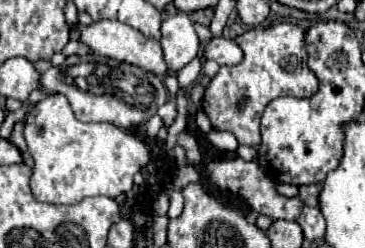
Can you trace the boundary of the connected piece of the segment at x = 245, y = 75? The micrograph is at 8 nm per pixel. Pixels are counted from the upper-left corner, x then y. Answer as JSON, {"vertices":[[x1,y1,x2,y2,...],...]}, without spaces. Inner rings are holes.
{"vertices":[[277,24,271,28,253,28,243,36,237,36,235,42,241,46,245,58,237,66,221,66,217,76,211,80,201,106,215,130,231,132,239,144,259,146,259,120,265,106,279,96,309,98,317,92,317,78,305,66,305,30,295,24],[241,96,247,96,245,108,237,108]]}

